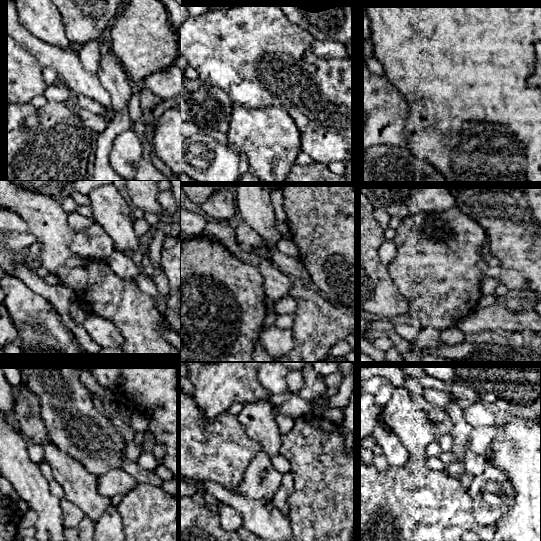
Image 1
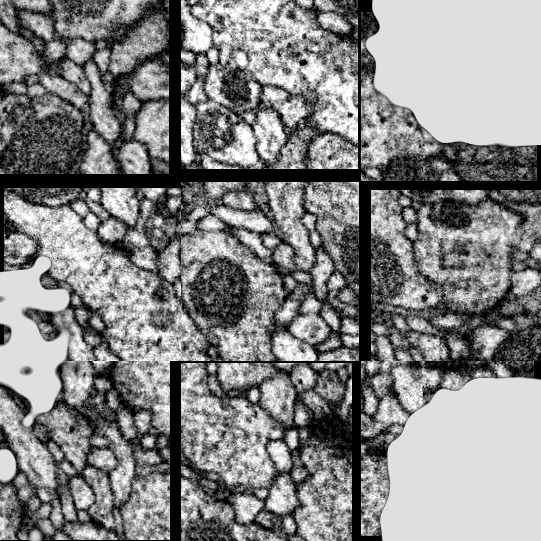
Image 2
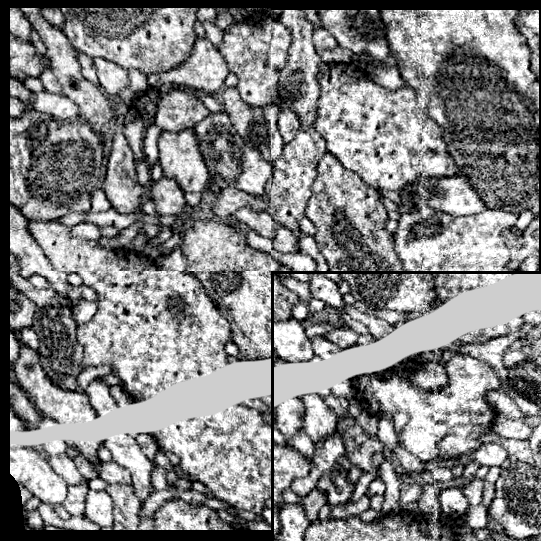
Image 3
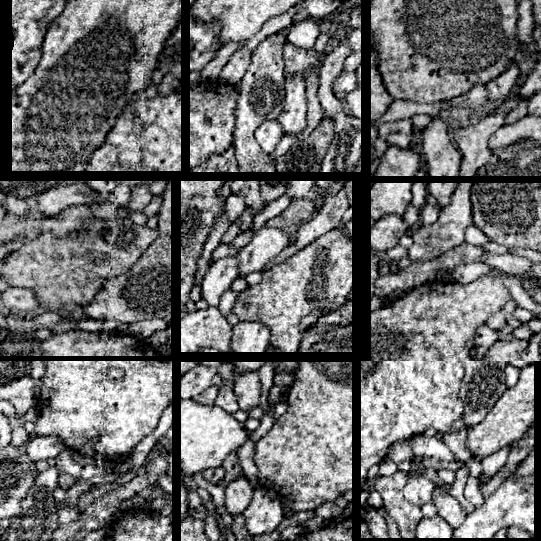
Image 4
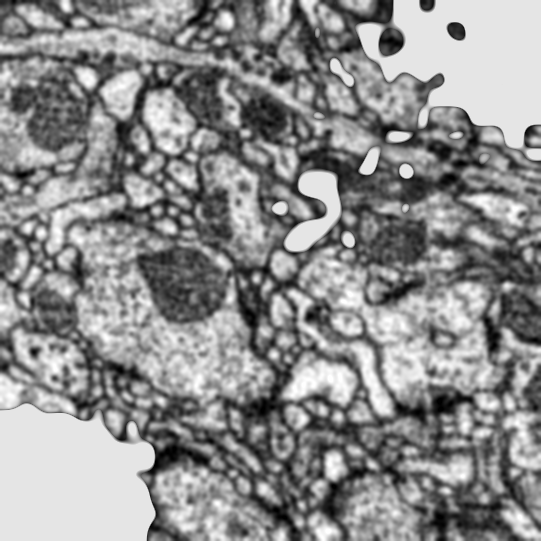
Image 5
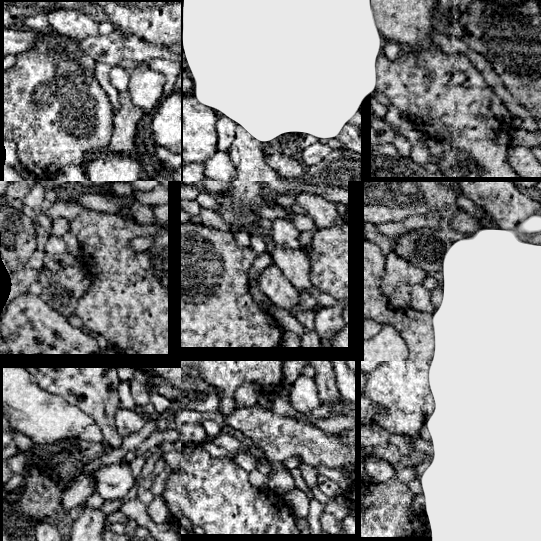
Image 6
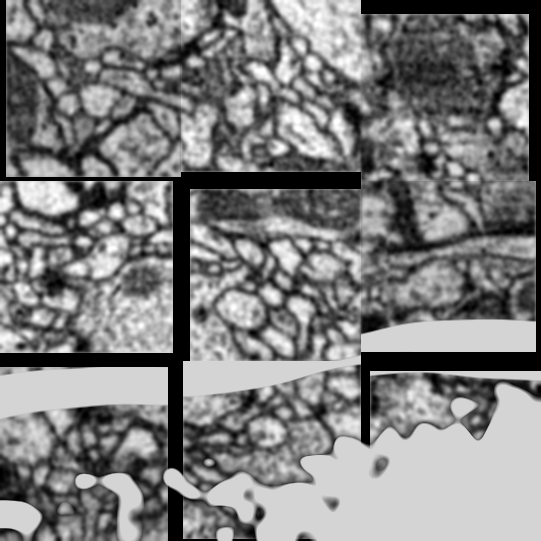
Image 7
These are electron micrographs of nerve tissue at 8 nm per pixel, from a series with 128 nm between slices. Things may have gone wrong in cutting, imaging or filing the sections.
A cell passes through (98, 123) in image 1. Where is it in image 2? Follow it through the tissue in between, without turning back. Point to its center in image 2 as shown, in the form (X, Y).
(58, 86)

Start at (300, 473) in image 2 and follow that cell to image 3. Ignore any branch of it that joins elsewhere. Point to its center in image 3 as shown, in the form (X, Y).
(314, 503)

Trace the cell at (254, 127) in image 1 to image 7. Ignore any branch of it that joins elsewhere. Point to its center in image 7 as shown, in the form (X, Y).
(298, 128)

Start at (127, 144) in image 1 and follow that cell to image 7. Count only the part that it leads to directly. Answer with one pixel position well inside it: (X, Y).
(200, 234)

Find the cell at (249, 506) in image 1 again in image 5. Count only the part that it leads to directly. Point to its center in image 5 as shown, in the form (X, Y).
(295, 415)

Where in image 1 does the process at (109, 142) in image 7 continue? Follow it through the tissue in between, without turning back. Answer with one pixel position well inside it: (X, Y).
(174, 143)

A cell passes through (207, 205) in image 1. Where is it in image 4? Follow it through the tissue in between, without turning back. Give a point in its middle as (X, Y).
(269, 242)

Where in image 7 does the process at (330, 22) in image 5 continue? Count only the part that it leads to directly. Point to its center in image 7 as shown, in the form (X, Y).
(289, 67)

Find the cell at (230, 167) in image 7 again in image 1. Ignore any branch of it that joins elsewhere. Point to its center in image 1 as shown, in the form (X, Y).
(198, 192)

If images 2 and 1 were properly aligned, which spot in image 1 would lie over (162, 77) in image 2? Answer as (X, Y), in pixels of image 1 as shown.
(171, 90)

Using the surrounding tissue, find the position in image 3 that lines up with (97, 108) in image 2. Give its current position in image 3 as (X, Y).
(117, 129)

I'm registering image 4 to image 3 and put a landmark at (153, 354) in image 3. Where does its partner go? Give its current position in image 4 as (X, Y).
(385, 401)

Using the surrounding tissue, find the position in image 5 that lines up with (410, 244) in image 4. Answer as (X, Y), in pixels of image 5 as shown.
(148, 174)

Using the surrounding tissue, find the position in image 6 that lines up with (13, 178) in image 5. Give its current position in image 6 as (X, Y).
(34, 178)

